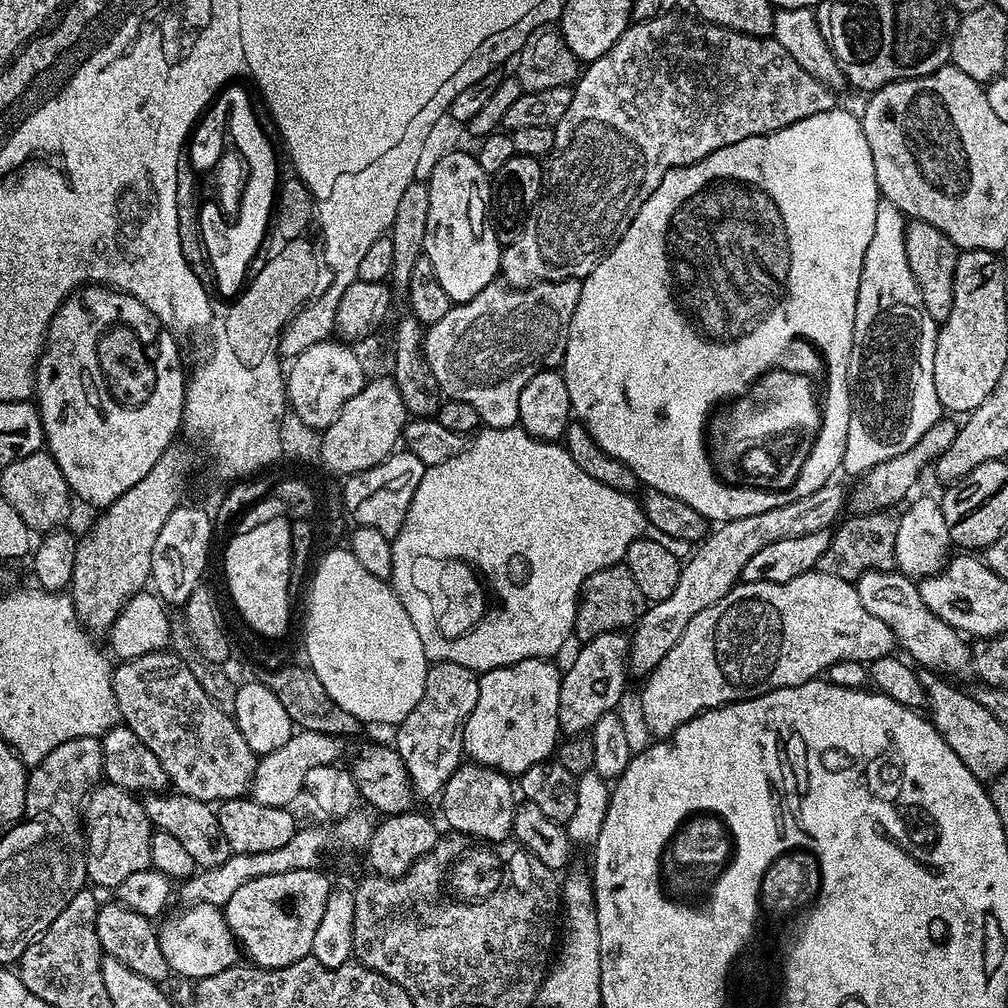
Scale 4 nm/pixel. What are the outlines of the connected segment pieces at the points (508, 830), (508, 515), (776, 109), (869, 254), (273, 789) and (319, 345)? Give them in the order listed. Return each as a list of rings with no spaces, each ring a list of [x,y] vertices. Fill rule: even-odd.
[[[475,762],[461,763],[445,782],[438,803],[451,831],[471,836],[477,842],[504,842],[512,836],[518,792],[509,777],[502,772],[495,772],[490,766]]]
[[[481,427],[479,431],[471,437],[470,443],[454,458],[446,462],[438,462],[425,467],[422,474],[422,482],[418,482],[418,490],[414,490],[414,498],[410,502],[410,510],[406,510],[406,522],[402,522],[402,530],[397,536],[391,537],[392,542],[392,579],[390,581],[393,592],[402,602],[406,614],[410,614],[410,622],[414,622],[414,630],[418,630],[418,638],[422,638],[422,650],[426,650],[429,661],[432,662],[458,662],[458,666],[466,666],[466,670],[477,674],[483,674],[501,668],[510,666],[514,662],[522,662],[530,658],[552,658],[555,652],[567,642],[568,636],[573,635],[576,626],[576,602],[580,599],[580,591],[590,578],[590,574],[598,574],[598,570],[606,570],[610,566],[621,563],[628,547],[638,538],[643,537],[649,531],[648,519],[644,517],[644,509],[641,501],[635,495],[618,490],[610,490],[610,486],[602,486],[602,482],[597,482],[590,478],[576,465],[574,458],[570,458],[567,448],[563,443],[553,442],[551,440],[539,440],[525,432],[523,428],[485,428]],[[414,556],[438,556],[438,558],[448,558],[448,556],[464,556],[480,562],[484,568],[496,568],[502,570],[502,576],[510,576],[516,586],[506,586],[502,592],[506,592],[506,604],[500,610],[494,610],[488,620],[474,632],[472,636],[466,636],[464,640],[454,640],[454,634],[444,642],[444,638],[436,632],[432,612],[428,612],[428,602],[426,598],[412,586],[412,560]]]
[[[668,10],[655,16],[653,20],[629,23],[622,38],[618,38],[618,42],[614,42],[614,46],[610,46],[610,50],[606,50],[602,58],[591,61],[580,72],[579,79],[572,88],[570,107],[556,123],[552,153],[546,157],[544,190],[537,198],[536,205],[528,213],[516,241],[503,245],[500,253],[499,275],[509,288],[529,288],[535,284],[545,284],[555,280],[583,281],[584,277],[594,270],[594,266],[598,266],[600,259],[620,241],[622,234],[626,234],[642,202],[646,202],[646,198],[650,198],[650,194],[658,190],[658,182],[666,178],[670,169],[696,164],[702,158],[714,154],[714,150],[722,150],[722,146],[734,146],[734,142],[742,142],[742,138],[777,132],[794,122],[802,122],[802,118],[810,118],[814,114],[828,112],[831,108],[837,107],[838,100],[832,97],[835,96],[833,89],[820,84],[818,78],[806,74],[806,70],[802,70],[802,66],[798,66],[798,62],[794,62],[794,58],[790,58],[786,50],[782,50],[782,46],[775,38],[742,34],[717,24],[709,24],[707,20],[689,16],[675,16],[671,10]]]
[[[881,199],[878,202],[878,214],[874,214],[874,238],[870,238],[870,246],[866,246],[866,254],[862,262],[862,278],[858,286],[858,302],[854,314],[854,342],[850,350],[850,362],[848,363],[848,386],[852,390],[852,409],[850,410],[850,434],[846,434],[846,454],[844,455],[845,473],[849,472],[852,478],[859,478],[865,472],[869,472],[878,462],[886,462],[888,458],[898,458],[898,454],[906,454],[910,446],[930,430],[942,418],[942,409],[938,402],[938,390],[934,390],[934,350],[936,349],[936,334],[938,325],[920,303],[920,291],[914,282],[914,274],[910,274],[910,262],[906,258],[906,238],[904,237],[904,225],[906,217],[894,206],[894,202]]]
[[[303,730],[293,731],[290,742],[286,742],[286,746],[278,746],[278,750],[257,759],[256,769],[252,775],[251,799],[257,800],[262,806],[288,808],[291,800],[304,792],[306,774],[310,774],[314,766],[335,765],[340,760],[338,759],[340,744],[341,741],[335,736]]]
[[[335,340],[313,341],[309,349],[291,361],[285,377],[285,392],[288,394],[289,407],[306,426],[322,432],[328,428],[342,406],[346,404],[366,382],[366,371],[361,366],[353,349],[338,344]]]

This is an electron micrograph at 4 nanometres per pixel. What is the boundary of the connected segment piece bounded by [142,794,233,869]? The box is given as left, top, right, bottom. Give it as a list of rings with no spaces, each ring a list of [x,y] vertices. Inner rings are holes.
[[[148,794],[143,797],[142,803],[153,829],[171,834],[190,853],[190,858],[194,858],[197,869],[222,866],[222,862],[232,856],[233,850],[230,842],[226,842],[226,834],[222,834],[217,809],[198,798],[168,795]]]

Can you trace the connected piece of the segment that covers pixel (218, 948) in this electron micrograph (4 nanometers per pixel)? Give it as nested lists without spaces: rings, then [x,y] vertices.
[[[194,904],[185,907],[185,909],[185,912],[176,912],[172,917],[169,915],[163,921],[165,924],[161,923],[158,928],[162,955],[166,957],[169,969],[175,975],[177,972],[178,975],[185,976],[189,982],[195,982],[202,978],[210,978],[210,974],[218,974],[227,968],[237,967],[239,960],[236,959],[241,959],[242,952],[237,945],[235,936],[233,936],[230,930],[230,926],[226,922],[223,911],[214,904]]]

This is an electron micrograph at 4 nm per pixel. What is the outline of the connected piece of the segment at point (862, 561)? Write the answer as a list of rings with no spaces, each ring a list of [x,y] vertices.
[[[892,510],[878,512],[858,512],[841,519],[835,525],[830,546],[822,558],[818,558],[816,568],[822,574],[834,574],[834,578],[842,578],[855,582],[867,572],[894,572],[896,567],[896,551],[894,542],[898,542],[899,515]]]

